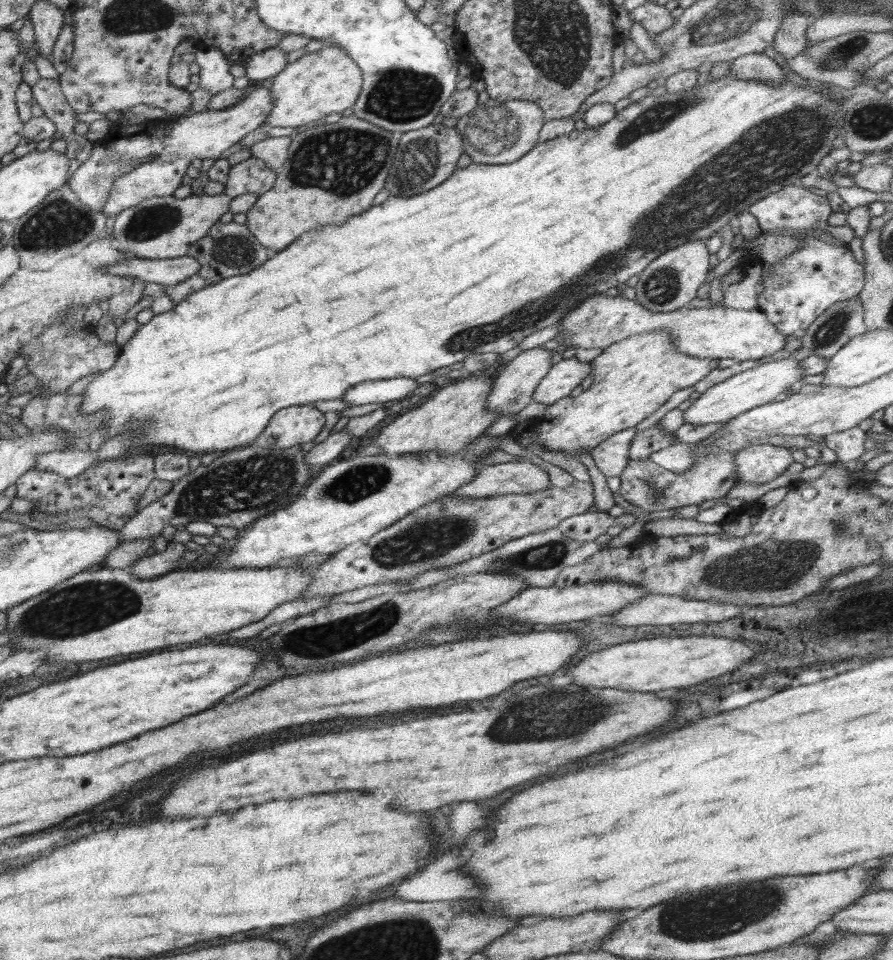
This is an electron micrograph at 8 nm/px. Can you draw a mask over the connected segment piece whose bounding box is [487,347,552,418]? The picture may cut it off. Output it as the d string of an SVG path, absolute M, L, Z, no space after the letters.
M541 347L522 351L503 371L493 380L493 389L487 398L487 407L497 412L497 418L508 414L519 413L529 402L532 402L538 383L546 376L551 368L552 355L549 350Z

